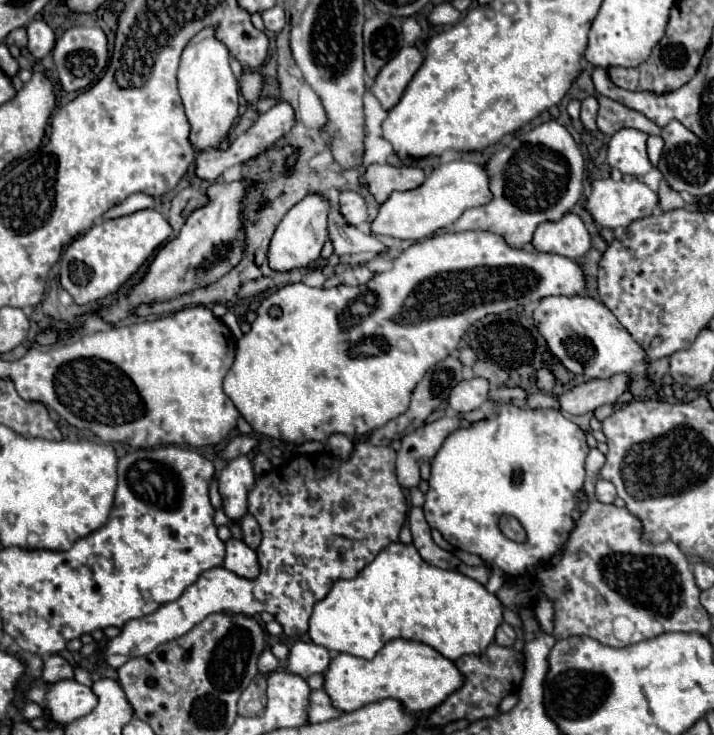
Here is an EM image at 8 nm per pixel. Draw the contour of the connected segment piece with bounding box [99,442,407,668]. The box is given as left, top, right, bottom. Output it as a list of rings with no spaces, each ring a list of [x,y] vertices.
[[[355,442],[349,460],[341,460],[331,452],[297,456],[295,460],[291,460],[291,474],[283,472],[283,468],[273,468],[257,476],[255,488],[249,492],[247,500],[249,514],[259,522],[263,532],[263,540],[257,548],[257,558],[261,566],[259,576],[247,580],[235,576],[223,566],[205,570],[199,580],[191,584],[175,602],[159,606],[155,614],[129,620],[121,628],[119,636],[115,636],[103,646],[99,654],[101,666],[119,668],[129,658],[145,656],[157,646],[187,634],[197,622],[201,622],[213,612],[243,612],[247,616],[255,616],[267,610],[283,626],[283,632],[287,636],[301,638],[307,632],[313,606],[325,598],[331,584],[337,578],[355,578],[359,570],[363,570],[363,566],[367,566],[385,546],[397,542],[407,516],[405,496],[395,478],[395,450],[391,446],[373,446],[369,442]]]

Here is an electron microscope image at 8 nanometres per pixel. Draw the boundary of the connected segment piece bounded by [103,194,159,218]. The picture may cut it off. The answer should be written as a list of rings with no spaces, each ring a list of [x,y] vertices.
[[[133,194],[129,196],[127,200],[123,200],[121,204],[117,204],[115,208],[107,210],[103,214],[103,218],[119,218],[119,216],[127,216],[127,214],[133,214],[137,210],[145,210],[145,208],[155,208],[157,206],[157,198],[153,196],[147,196],[147,194]]]

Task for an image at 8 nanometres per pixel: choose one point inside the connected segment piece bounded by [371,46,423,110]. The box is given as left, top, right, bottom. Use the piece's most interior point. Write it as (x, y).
(393, 79)

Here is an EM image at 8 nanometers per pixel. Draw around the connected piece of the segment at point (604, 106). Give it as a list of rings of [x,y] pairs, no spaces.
[[[603,96],[599,100],[599,110],[597,110],[597,128],[609,136],[613,136],[621,128],[637,128],[645,134],[661,134],[661,128],[655,122],[651,122],[645,114],[639,114],[637,110],[631,110]]]

